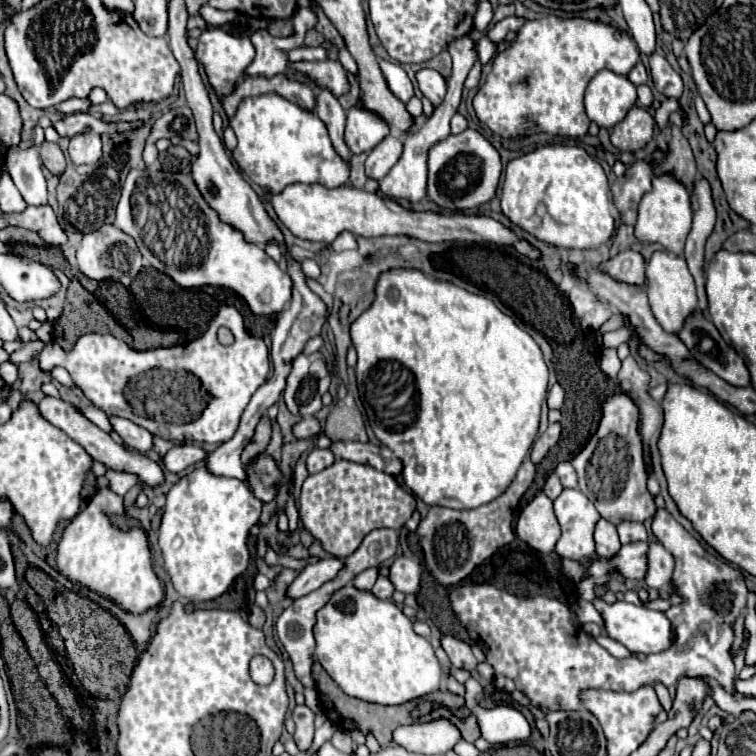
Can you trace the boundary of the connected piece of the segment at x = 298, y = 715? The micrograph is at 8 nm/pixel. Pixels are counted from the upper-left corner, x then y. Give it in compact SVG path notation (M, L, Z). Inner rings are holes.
M296 705L292 719L296 723L294 741L300 751L308 751L312 747L312 739L314 739L314 713L306 705Z

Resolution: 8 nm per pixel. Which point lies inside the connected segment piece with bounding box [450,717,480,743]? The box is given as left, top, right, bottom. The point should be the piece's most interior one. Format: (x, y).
(469, 728)

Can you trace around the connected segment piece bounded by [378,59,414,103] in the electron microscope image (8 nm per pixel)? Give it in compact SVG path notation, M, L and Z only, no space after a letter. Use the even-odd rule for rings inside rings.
M380 59L378 65L380 65L380 71L382 71L384 79L386 79L388 89L390 89L400 101L406 103L406 101L414 95L414 89L412 89L412 83L410 83L406 71L404 71L398 63L384 61L384 59Z

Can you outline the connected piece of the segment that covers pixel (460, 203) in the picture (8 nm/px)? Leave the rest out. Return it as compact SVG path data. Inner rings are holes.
M474 129L458 135L448 135L428 151L428 199L442 209L470 211L488 203L498 189L502 163L498 151ZM468 155L478 157L482 163L468 163Z

